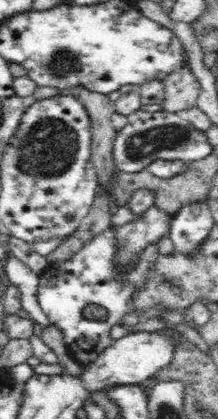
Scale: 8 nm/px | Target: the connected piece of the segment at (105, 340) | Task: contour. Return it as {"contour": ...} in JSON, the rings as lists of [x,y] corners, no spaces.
{"contour":[[[115,229],[98,234],[90,243],[81,247],[71,260],[49,265],[45,268],[39,279],[37,291],[39,305],[49,318],[49,323],[63,332],[67,355],[77,361],[81,369],[94,362],[97,356],[104,352],[105,348],[113,345],[111,329],[120,323],[120,319],[126,313],[134,311],[132,295],[145,285],[145,279],[149,279],[149,275],[153,273],[155,263],[157,263],[155,259],[160,254],[158,251],[159,242],[154,242],[151,246],[145,247],[143,253],[133,261],[133,263],[136,263],[133,268],[121,272],[119,264],[115,262],[115,253],[117,253],[115,241],[117,241]]]}

